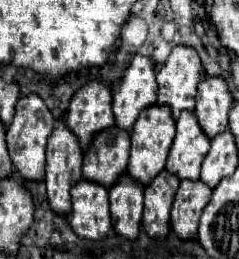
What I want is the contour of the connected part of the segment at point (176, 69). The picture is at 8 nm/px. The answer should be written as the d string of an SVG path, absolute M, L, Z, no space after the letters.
M174 46L166 64L158 70L158 106L168 106L178 120L182 110L194 110L196 86L202 76L202 64L196 50Z

